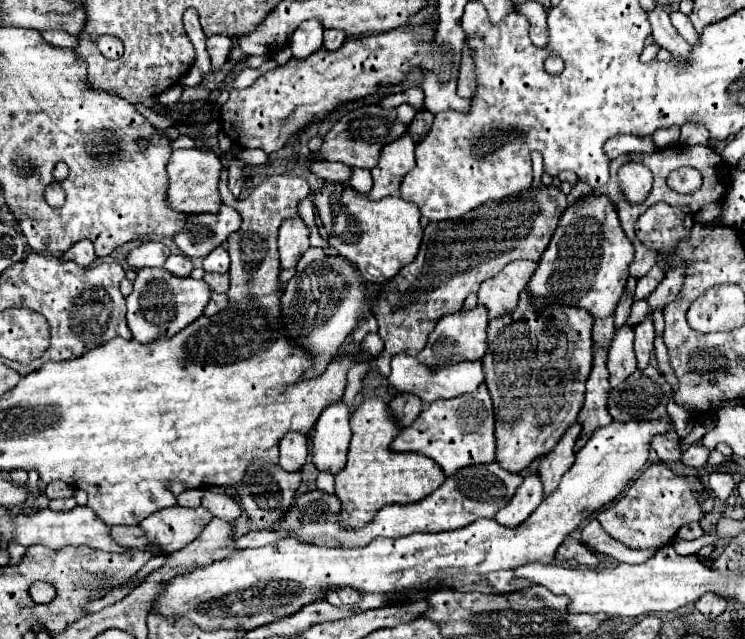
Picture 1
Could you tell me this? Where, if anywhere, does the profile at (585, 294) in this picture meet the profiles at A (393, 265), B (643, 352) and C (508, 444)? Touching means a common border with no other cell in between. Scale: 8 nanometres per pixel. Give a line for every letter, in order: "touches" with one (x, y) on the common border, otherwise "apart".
A: apart
B: apart
C: touches (558, 303)

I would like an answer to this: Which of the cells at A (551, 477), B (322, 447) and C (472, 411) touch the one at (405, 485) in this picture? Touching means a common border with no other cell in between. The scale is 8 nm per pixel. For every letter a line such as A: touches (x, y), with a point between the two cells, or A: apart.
A: apart
B: touches (348, 446)
C: touches (416, 452)

